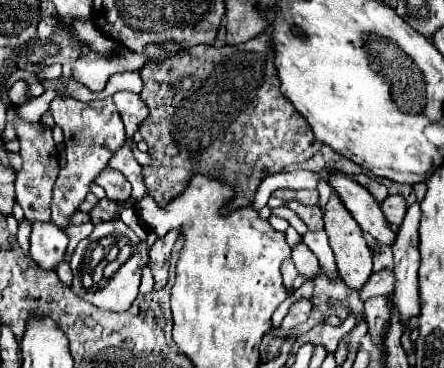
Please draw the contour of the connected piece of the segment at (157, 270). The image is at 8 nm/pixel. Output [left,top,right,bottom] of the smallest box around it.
[149,230,179,290]

